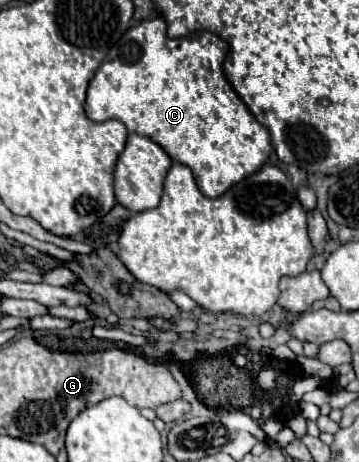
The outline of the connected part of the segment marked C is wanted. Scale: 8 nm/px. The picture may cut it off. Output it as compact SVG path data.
M162 17L158 19L152 19L152 21L144 21L132 29L126 31L126 35L122 35L122 39L108 51L104 63L100 65L100 69L96 71L96 75L92 77L90 85L88 85L88 93L86 93L86 103L84 103L84 109L86 109L86 115L92 119L92 121L108 121L108 119L118 119L126 125L128 133L138 133L138 135L144 135L148 139L152 139L154 143L158 143L168 155L172 161L176 163L182 163L186 167L190 167L194 179L196 179L196 185L198 189L210 197L210 199L216 199L220 197L222 193L226 193L232 185L236 185L238 181L246 179L248 175L256 173L270 157L272 153L272 145L270 145L270 133L250 115L250 111L246 109L246 105L242 103L242 99L238 97L238 93L232 89L232 85L226 81L224 77L224 71L222 71L222 63L224 63L224 57L228 53L228 43L224 39L220 39L218 35L210 33L210 31L196 31L188 37L178 37L178 39L168 39L166 35L166 23Z

